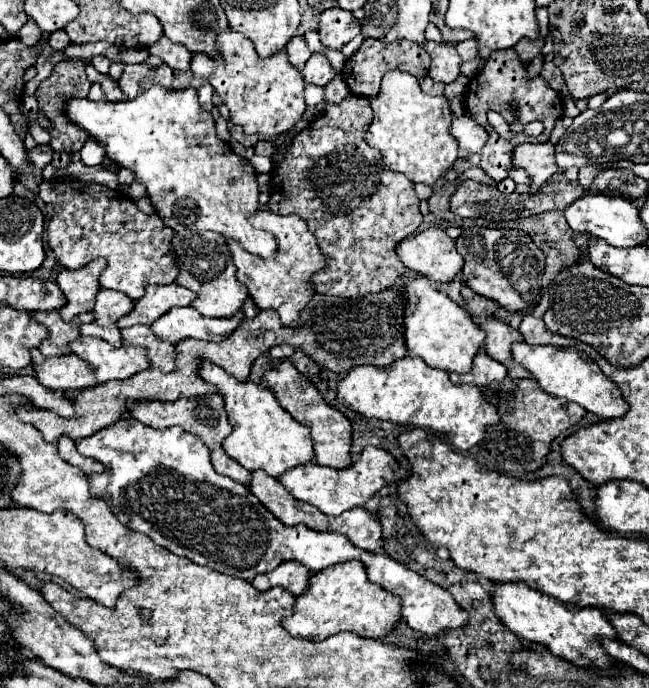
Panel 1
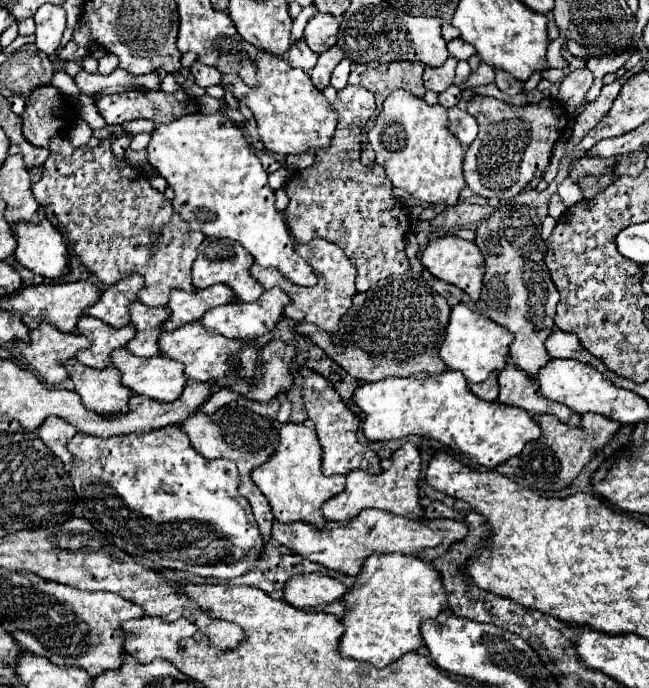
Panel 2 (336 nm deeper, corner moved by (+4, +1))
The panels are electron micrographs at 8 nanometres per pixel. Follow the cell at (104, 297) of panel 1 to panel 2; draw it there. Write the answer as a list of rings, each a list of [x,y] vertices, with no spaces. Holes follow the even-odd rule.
[[[139,301],[129,305],[131,323],[135,327],[135,337],[127,343],[127,349],[137,357],[153,357],[157,351],[157,335],[161,333],[159,325],[169,317],[165,307],[145,307]]]

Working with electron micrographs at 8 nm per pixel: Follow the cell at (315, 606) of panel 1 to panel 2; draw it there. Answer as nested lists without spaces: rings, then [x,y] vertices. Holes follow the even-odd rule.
[[[373,553],[365,559],[359,575],[355,577],[355,585],[351,589],[347,589],[341,603],[345,605],[345,613],[341,617],[345,631],[337,645],[339,655],[347,657],[347,659],[367,661],[381,669],[381,667],[387,667],[389,663],[397,661],[401,655],[415,651],[423,645],[419,625],[425,619],[435,619],[441,611],[447,609],[447,595],[441,585],[441,575],[435,571],[433,565],[429,565],[417,557],[409,557],[409,555],[401,555],[401,553],[389,553],[389,555]]]

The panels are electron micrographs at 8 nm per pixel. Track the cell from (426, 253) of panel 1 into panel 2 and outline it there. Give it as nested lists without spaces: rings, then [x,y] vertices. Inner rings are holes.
[[[445,235],[445,237],[433,239],[425,247],[425,251],[421,255],[421,263],[427,267],[427,271],[433,277],[437,277],[437,279],[441,279],[445,283],[457,285],[473,301],[479,299],[479,293],[481,293],[481,275],[485,273],[485,265],[483,265],[483,259],[481,259],[481,251],[477,251],[475,243],[463,241],[463,239],[453,237],[453,235]]]

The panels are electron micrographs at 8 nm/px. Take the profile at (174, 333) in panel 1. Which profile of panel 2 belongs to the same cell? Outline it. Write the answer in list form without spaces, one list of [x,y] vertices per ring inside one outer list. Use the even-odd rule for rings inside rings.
[[[273,287],[269,291],[263,291],[263,295],[253,303],[225,303],[213,307],[199,319],[199,323],[205,329],[217,331],[219,335],[225,335],[229,339],[257,339],[259,335],[265,335],[275,327],[275,323],[283,317],[283,307],[287,303],[291,303],[291,299],[283,293],[283,289]]]

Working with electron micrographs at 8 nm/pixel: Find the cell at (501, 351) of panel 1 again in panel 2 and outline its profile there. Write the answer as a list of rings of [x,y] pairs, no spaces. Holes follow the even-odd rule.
[[[507,359],[505,369],[497,371],[497,375],[499,375],[499,387],[501,387],[499,391],[501,403],[525,409],[531,415],[551,413],[567,425],[579,425],[579,415],[575,411],[569,411],[569,407],[557,401],[545,399],[537,387],[537,381],[533,381],[525,371],[515,367],[511,359]]]

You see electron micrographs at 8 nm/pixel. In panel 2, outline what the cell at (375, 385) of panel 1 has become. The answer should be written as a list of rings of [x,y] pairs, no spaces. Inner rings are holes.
[[[443,371],[435,375],[415,375],[415,377],[387,377],[375,383],[363,383],[361,387],[355,389],[353,393],[353,403],[359,405],[365,411],[365,437],[369,441],[389,441],[397,437],[407,437],[407,435],[421,435],[421,437],[431,437],[441,443],[445,443],[451,449],[459,449],[461,453],[473,457],[477,463],[485,467],[495,467],[503,461],[507,461],[513,455],[521,453],[521,447],[531,441],[541,437],[539,425],[533,421],[533,417],[527,411],[521,411],[519,407],[509,407],[499,401],[485,401],[477,399],[467,387],[465,377],[461,371]]]

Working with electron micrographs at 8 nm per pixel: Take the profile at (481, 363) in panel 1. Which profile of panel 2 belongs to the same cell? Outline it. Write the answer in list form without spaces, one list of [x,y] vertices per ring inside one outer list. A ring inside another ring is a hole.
[[[491,373],[485,381],[481,383],[469,383],[469,389],[485,399],[485,401],[497,401],[497,395],[499,395],[499,383],[497,383],[497,373]]]

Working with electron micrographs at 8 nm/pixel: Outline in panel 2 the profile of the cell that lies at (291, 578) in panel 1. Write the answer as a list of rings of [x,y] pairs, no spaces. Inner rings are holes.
[[[309,573],[309,575],[295,575],[283,587],[283,599],[293,607],[321,607],[341,599],[347,587],[323,573]]]

